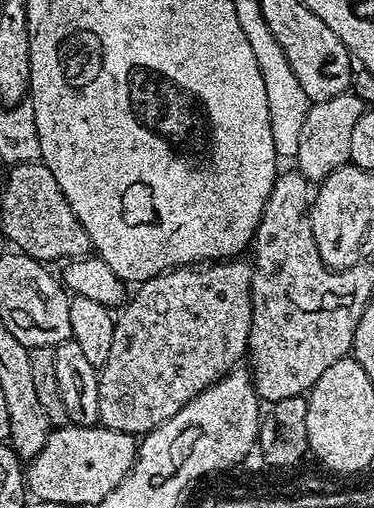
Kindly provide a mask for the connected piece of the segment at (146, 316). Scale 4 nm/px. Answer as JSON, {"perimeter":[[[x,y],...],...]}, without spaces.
{"perimeter":[[[233,257],[216,265],[178,267],[146,279],[134,290],[137,291],[134,295],[132,292],[113,324],[107,365],[99,368],[100,426],[134,437],[148,436],[159,425],[175,418],[196,395],[230,374],[240,359],[246,358],[253,316],[253,264],[243,260]]]}

